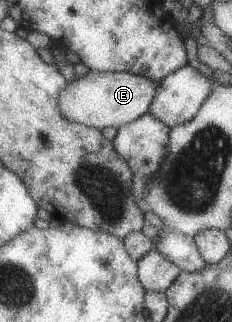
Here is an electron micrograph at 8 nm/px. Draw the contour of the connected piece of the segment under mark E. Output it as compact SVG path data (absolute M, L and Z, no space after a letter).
M90 70L86 75L76 77L74 81L66 86L65 90L62 90L58 104L62 114L72 122L94 127L98 130L104 130L108 126L119 129L126 123L134 122L149 112L156 94L158 94L158 83L141 74L126 71L96 72L96 70Z

